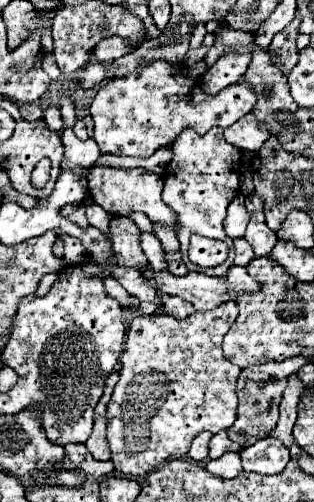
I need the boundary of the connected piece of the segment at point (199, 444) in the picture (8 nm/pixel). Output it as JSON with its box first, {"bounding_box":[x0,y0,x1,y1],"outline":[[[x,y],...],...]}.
{"bounding_box":[190,431,212,461],"outline":[[[204,431],[204,433],[200,433],[194,441],[192,441],[192,447],[190,447],[190,457],[194,459],[194,461],[204,461],[204,459],[208,459],[208,441],[210,441],[210,437],[212,437],[212,433],[208,433],[208,431]]]}

